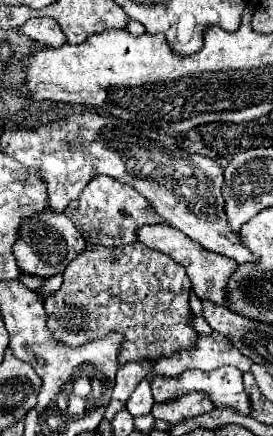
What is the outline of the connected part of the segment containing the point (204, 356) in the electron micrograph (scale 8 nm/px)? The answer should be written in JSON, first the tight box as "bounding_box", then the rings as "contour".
{"bounding_box":[146,332,252,378],"contour":[[[212,332],[210,336],[200,334],[196,348],[184,350],[180,354],[174,354],[172,358],[162,358],[154,362],[146,378],[152,376],[176,376],[182,374],[188,368],[198,370],[216,370],[220,366],[236,366],[240,372],[248,372],[252,366],[252,360],[242,356],[226,336]]]}

